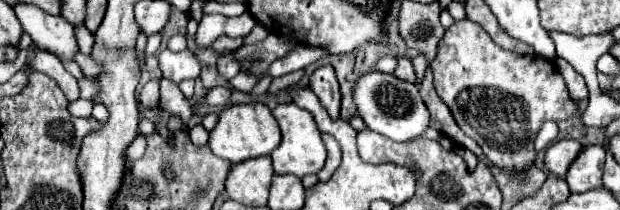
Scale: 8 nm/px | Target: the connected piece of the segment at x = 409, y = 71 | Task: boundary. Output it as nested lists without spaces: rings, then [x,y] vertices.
[[[396,55],[396,69],[394,69],[394,75],[400,77],[402,81],[410,81],[410,83],[416,83],[416,75],[414,75],[414,69],[412,69],[412,61],[408,57],[402,57],[402,55]]]

